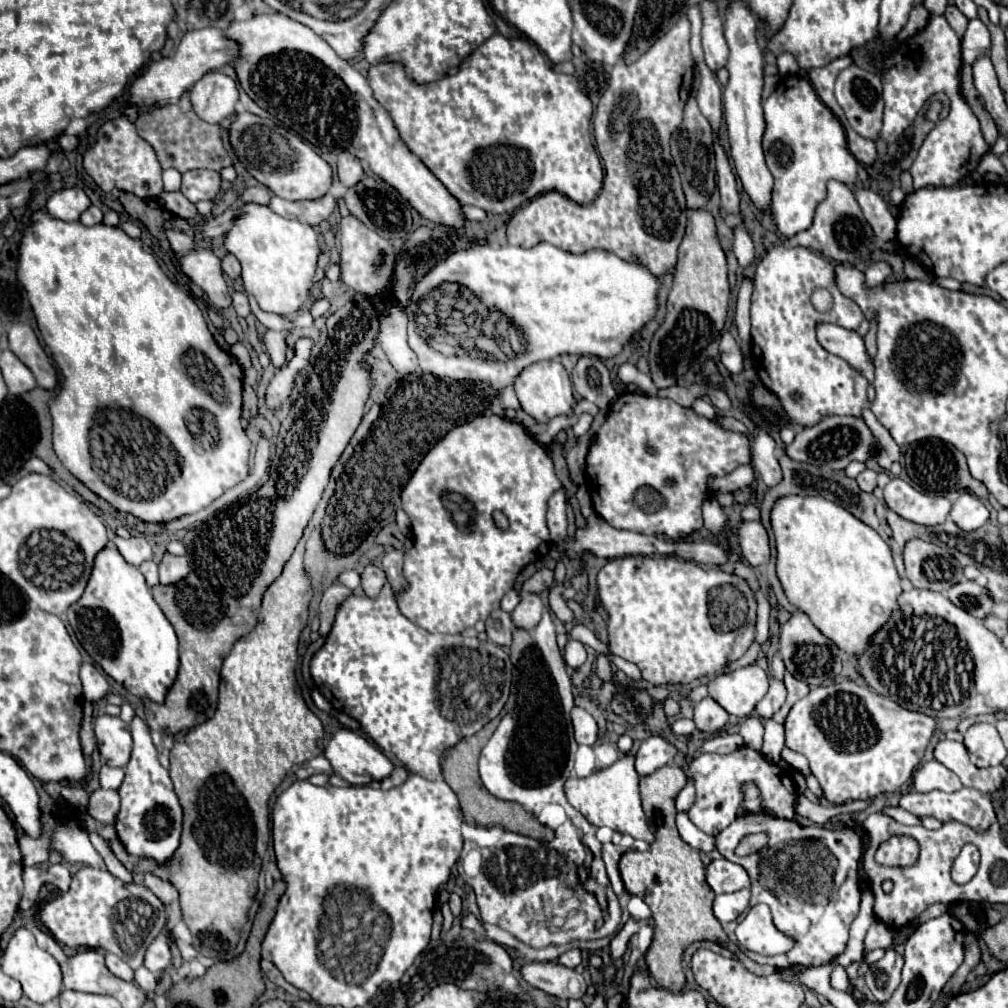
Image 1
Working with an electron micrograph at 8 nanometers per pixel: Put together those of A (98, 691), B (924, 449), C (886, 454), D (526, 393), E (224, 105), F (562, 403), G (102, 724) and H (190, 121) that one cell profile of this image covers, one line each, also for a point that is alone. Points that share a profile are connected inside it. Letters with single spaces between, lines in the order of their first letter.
A
B
C
D F
E
G
H

